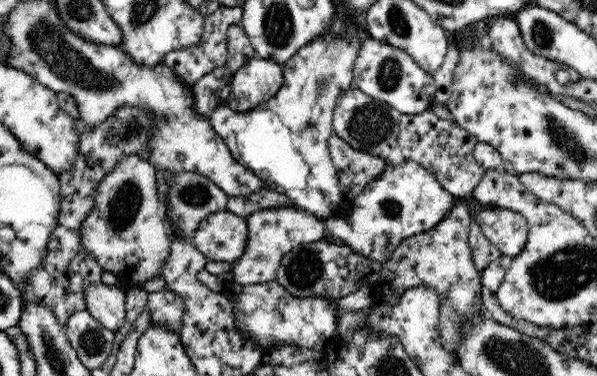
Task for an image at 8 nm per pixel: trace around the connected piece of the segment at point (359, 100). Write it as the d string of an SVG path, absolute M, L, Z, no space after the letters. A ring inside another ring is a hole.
M351 86L339 94L332 115L333 134L347 142L354 151L365 152L387 161L392 150L398 147L402 113L387 102L367 96L357 87Z

